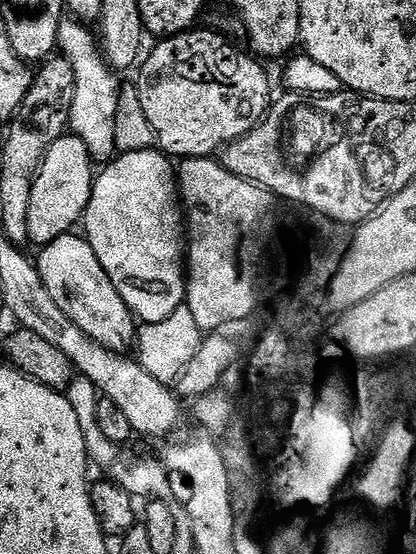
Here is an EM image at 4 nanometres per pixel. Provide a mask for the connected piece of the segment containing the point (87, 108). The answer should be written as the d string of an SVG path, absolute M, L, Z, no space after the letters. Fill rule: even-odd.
M65 18L58 30L58 52L70 62L74 69L74 106L70 106L68 128L71 135L86 142L86 150L93 161L108 162L117 155L114 124L117 117L121 77L109 68L104 53L100 51L97 37L87 23L75 18Z

